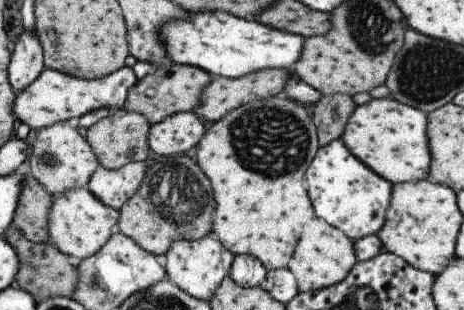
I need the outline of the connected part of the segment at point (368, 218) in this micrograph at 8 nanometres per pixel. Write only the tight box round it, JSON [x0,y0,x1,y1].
[303,139,393,241]

